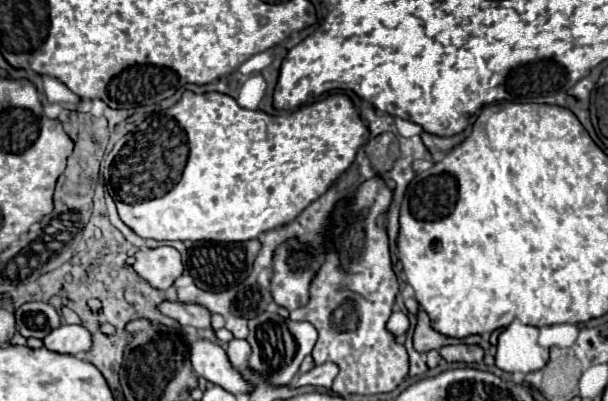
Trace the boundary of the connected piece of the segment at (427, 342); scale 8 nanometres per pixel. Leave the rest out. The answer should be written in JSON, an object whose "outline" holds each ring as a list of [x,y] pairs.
{"outline":[[[419,310],[417,314],[417,326],[415,326],[415,334],[413,334],[413,344],[415,344],[415,350],[425,354],[429,350],[439,350],[441,346],[447,346],[447,344],[455,344],[459,340],[453,340],[449,336],[443,336],[439,332],[435,332],[431,328],[431,322],[429,322],[429,316]]]}

